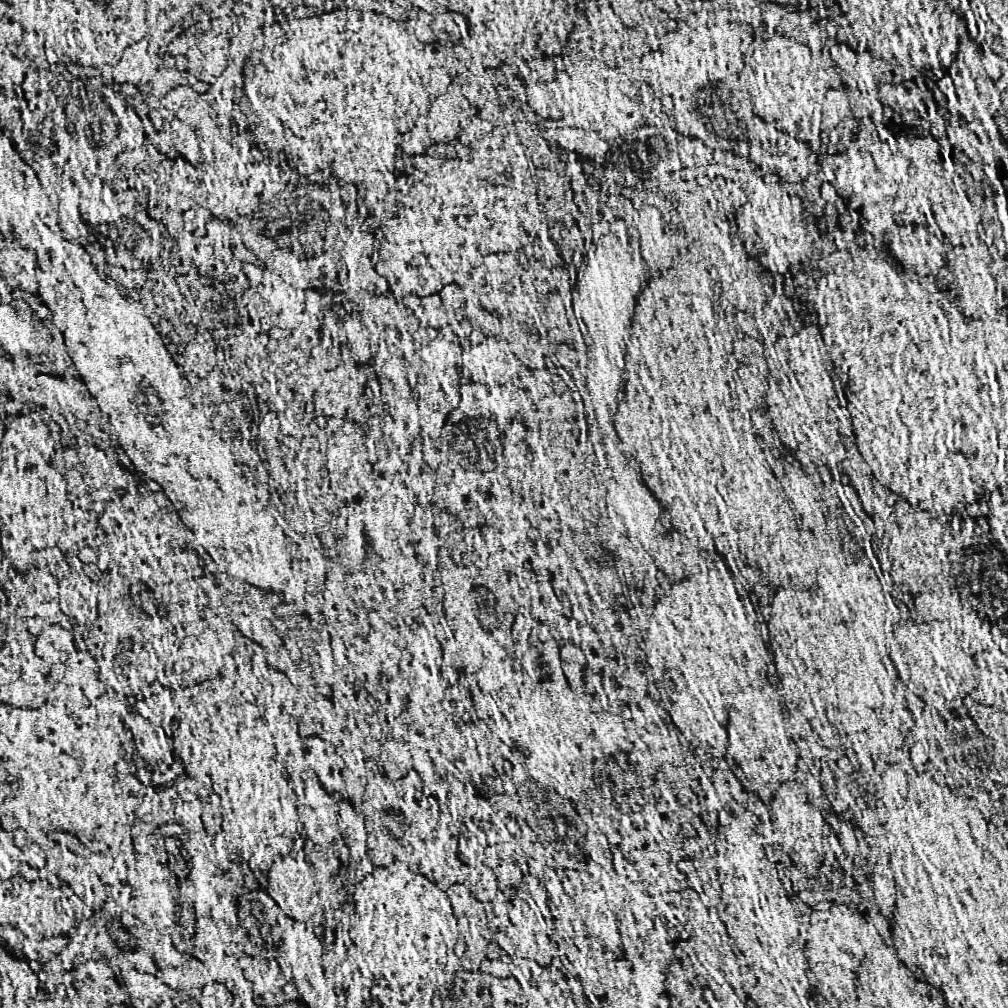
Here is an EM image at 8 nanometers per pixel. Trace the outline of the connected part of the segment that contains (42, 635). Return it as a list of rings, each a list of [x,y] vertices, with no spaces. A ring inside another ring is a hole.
[[[46,622],[42,626],[42,630],[36,634],[34,640],[34,652],[40,658],[46,658],[46,662],[54,664],[54,662],[64,662],[64,656],[75,650],[74,640],[71,632],[64,628],[60,628],[54,622]]]

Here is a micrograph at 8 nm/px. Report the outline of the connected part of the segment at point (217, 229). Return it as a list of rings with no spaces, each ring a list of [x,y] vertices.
[[[208,218],[206,224],[206,242],[212,248],[212,254],[218,262],[228,264],[232,260],[232,250],[230,250],[230,230],[216,218]]]

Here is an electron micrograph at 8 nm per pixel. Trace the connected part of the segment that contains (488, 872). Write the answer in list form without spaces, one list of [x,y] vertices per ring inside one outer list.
[[[482,866],[480,868],[480,890],[474,894],[478,900],[492,900],[496,896],[498,888],[496,888],[496,874],[494,868],[490,866]]]

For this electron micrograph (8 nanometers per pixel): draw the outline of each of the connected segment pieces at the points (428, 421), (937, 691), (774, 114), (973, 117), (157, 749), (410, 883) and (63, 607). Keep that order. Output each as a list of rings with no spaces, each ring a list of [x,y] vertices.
[[[454,314],[454,318],[450,318],[446,322],[446,326],[442,326],[442,330],[438,330],[438,336],[426,344],[424,348],[416,350],[414,356],[408,360],[404,374],[406,374],[406,382],[410,388],[410,398],[416,402],[418,406],[418,422],[420,422],[420,434],[426,442],[430,442],[440,426],[444,424],[446,414],[456,406],[458,402],[458,384],[460,384],[460,372],[456,366],[456,344],[454,344],[454,334],[458,332],[458,324],[462,320],[462,314]]]
[[[940,620],[910,622],[896,628],[888,640],[888,654],[908,690],[936,710],[956,706],[964,692],[972,690],[978,682],[978,666],[972,654],[964,648],[960,636]]]
[[[776,36],[760,44],[740,70],[740,82],[750,94],[754,114],[758,114],[764,122],[806,144],[820,138],[820,104],[826,88],[824,72],[818,64],[814,64],[808,48],[800,42],[786,36]]]
[[[965,30],[960,34],[959,50],[958,58],[960,60],[956,60],[954,66],[950,68],[950,72],[936,81],[933,94],[937,99],[935,93],[941,92],[947,111],[965,122],[991,120],[996,115],[997,106],[1001,102],[1001,91],[996,88],[994,82],[986,76],[986,72],[980,66],[980,54],[976,52],[976,46],[972,44],[972,40]]]
[[[136,718],[130,724],[130,730],[134,734],[136,748],[140,756],[148,762],[148,766],[154,772],[164,772],[174,758],[172,740],[164,734],[164,728],[154,726],[144,718]]]
[[[396,862],[390,868],[374,868],[372,874],[364,876],[360,888],[354,894],[354,906],[356,922],[350,956],[356,964],[357,971],[344,987],[346,1001],[352,999],[359,1004],[368,1004],[371,988],[376,982],[392,988],[400,994],[402,1002],[408,1002],[422,986],[426,986],[438,972],[444,970],[444,964],[454,952],[454,946],[460,938],[456,930],[456,914],[446,894],[424,876],[410,872],[404,862]]]
[[[70,574],[60,580],[60,614],[78,626],[88,626],[96,620],[98,596],[98,586],[84,574]]]

